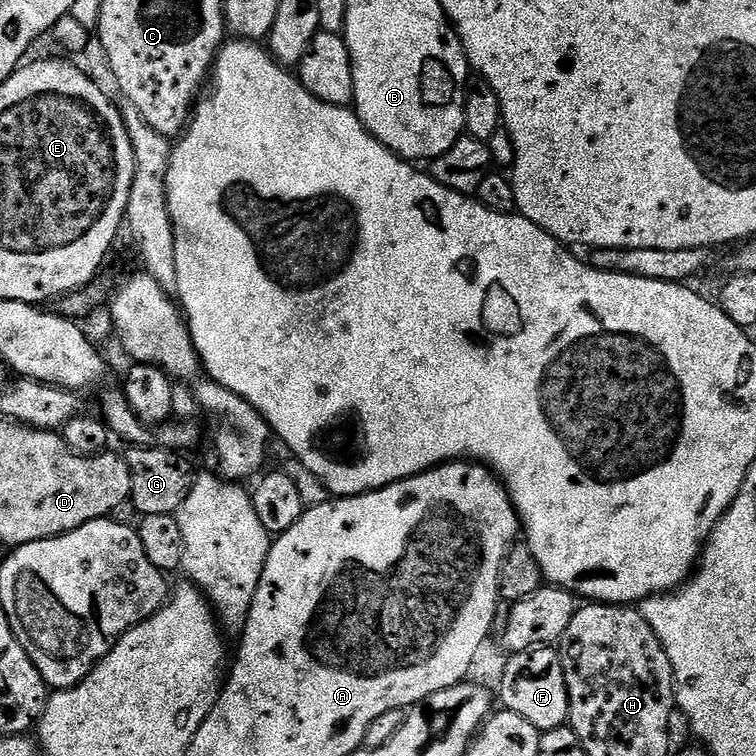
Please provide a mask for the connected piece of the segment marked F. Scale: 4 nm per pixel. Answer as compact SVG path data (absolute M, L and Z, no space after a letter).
M541 646L538 648L531 648L525 652L513 652L507 657L509 660L504 664L504 673L500 676L500 696L498 692L498 700L500 700L507 711L513 712L514 714L522 714L522 718L526 718L526 722L530 722L530 726L534 726L540 732L549 732L555 728L563 728L568 723L568 691L566 690L566 678L562 674L562 662L560 661L560 653L555 647L552 646Z

